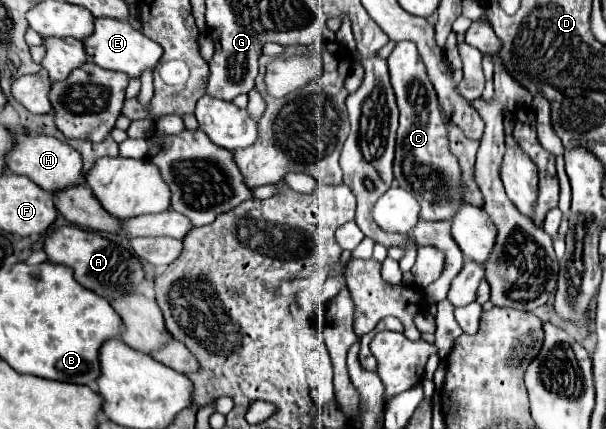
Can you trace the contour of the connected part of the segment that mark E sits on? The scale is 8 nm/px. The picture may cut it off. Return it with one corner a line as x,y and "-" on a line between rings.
96,18
96,30
92,36
84,40
84,48
88,56
106,70
120,70
130,78
140,78
144,70
154,70
158,60
162,58
162,46
144,36
142,32
134,30
126,20
110,20
110,18

